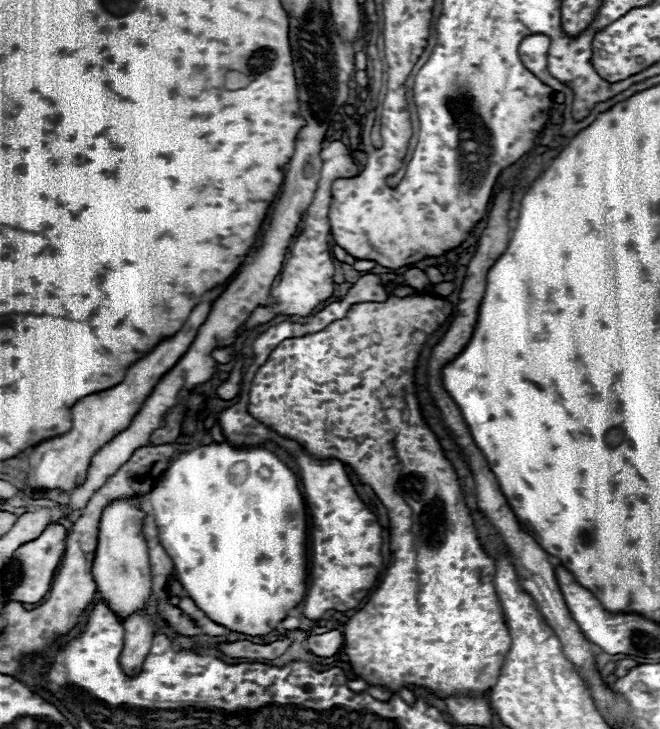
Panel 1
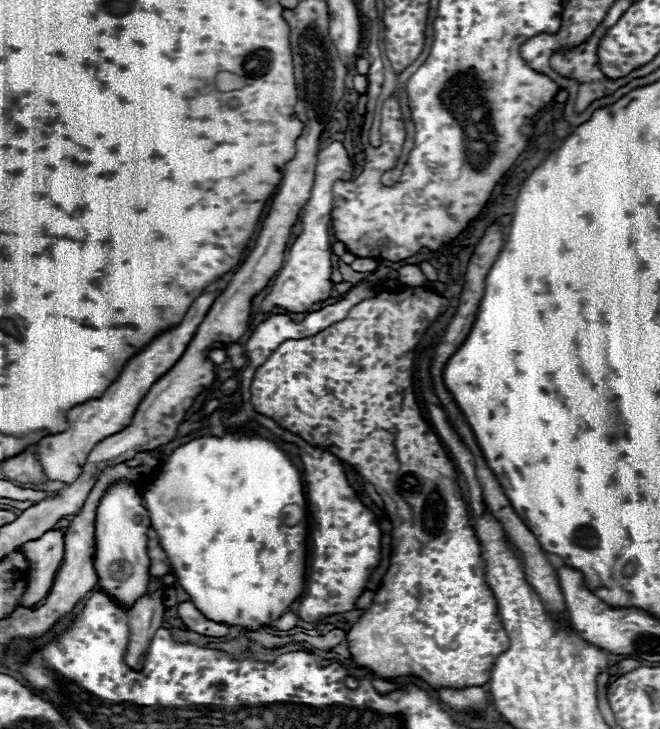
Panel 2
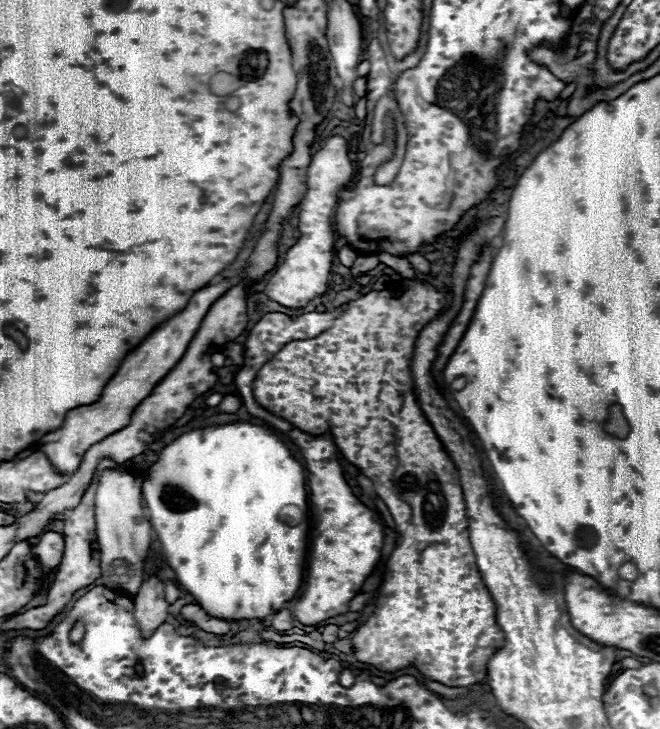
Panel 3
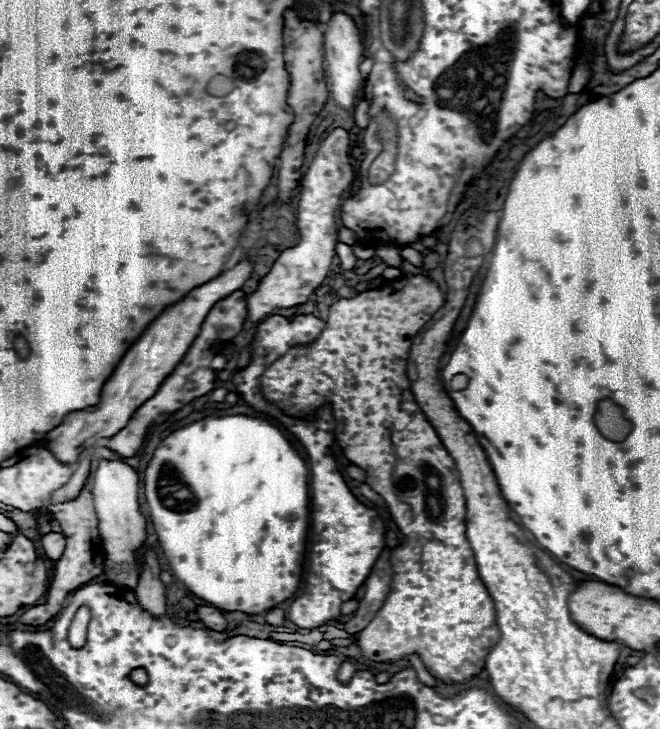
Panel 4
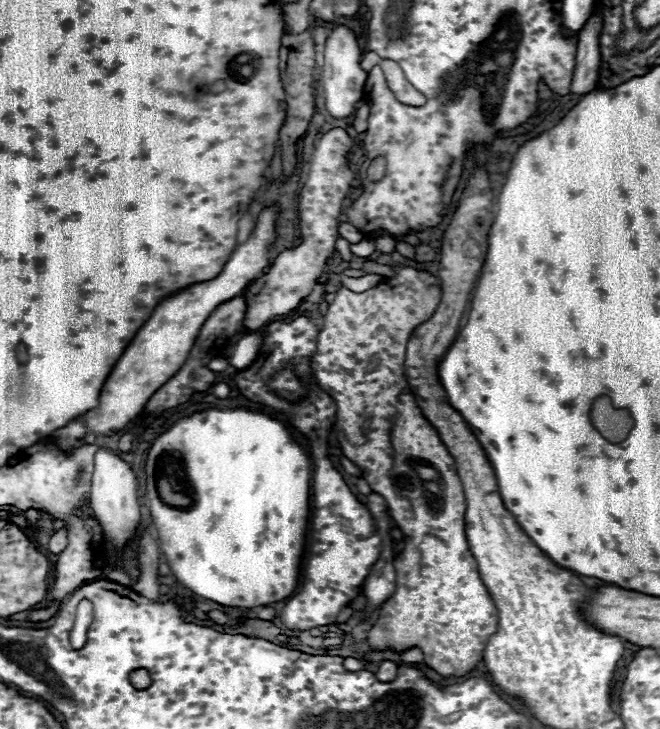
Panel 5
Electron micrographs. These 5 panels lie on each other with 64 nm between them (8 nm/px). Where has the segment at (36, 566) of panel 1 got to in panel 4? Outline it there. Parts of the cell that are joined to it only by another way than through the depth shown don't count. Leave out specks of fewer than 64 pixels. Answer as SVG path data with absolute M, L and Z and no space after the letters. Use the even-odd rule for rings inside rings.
M46 534L42 538L42 550L50 560L58 560L66 548L64 534Z

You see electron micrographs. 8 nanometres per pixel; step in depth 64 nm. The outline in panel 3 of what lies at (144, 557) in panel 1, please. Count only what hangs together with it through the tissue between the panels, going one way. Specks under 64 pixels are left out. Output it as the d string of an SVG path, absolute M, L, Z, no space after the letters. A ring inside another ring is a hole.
M124 468L104 470L98 478L94 506L96 506L96 540L100 546L102 584L108 588L126 590L134 598L144 580L144 560L152 538L152 526L148 524L142 512L142 478Z

